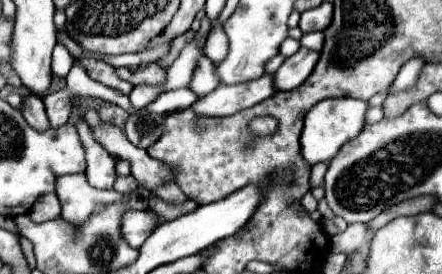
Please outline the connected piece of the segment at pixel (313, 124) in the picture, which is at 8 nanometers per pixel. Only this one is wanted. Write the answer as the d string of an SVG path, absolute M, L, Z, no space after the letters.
M343 97L343 99L325 99L311 107L305 117L305 127L301 133L301 157L303 161L313 167L315 163L331 163L331 159L341 151L345 143L355 139L365 127L365 113L367 101Z

